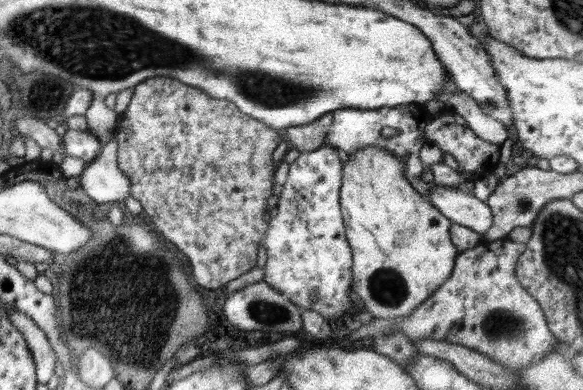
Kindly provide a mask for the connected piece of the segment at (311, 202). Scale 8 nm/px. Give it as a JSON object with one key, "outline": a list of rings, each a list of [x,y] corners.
{"outline":[[[326,143],[314,151],[301,152],[290,164],[287,181],[278,194],[277,215],[268,222],[269,228],[261,245],[264,281],[282,292],[293,304],[318,312],[326,319],[341,316],[355,305],[349,298],[352,290],[352,250],[340,207],[343,165],[337,155],[336,149]]]}

